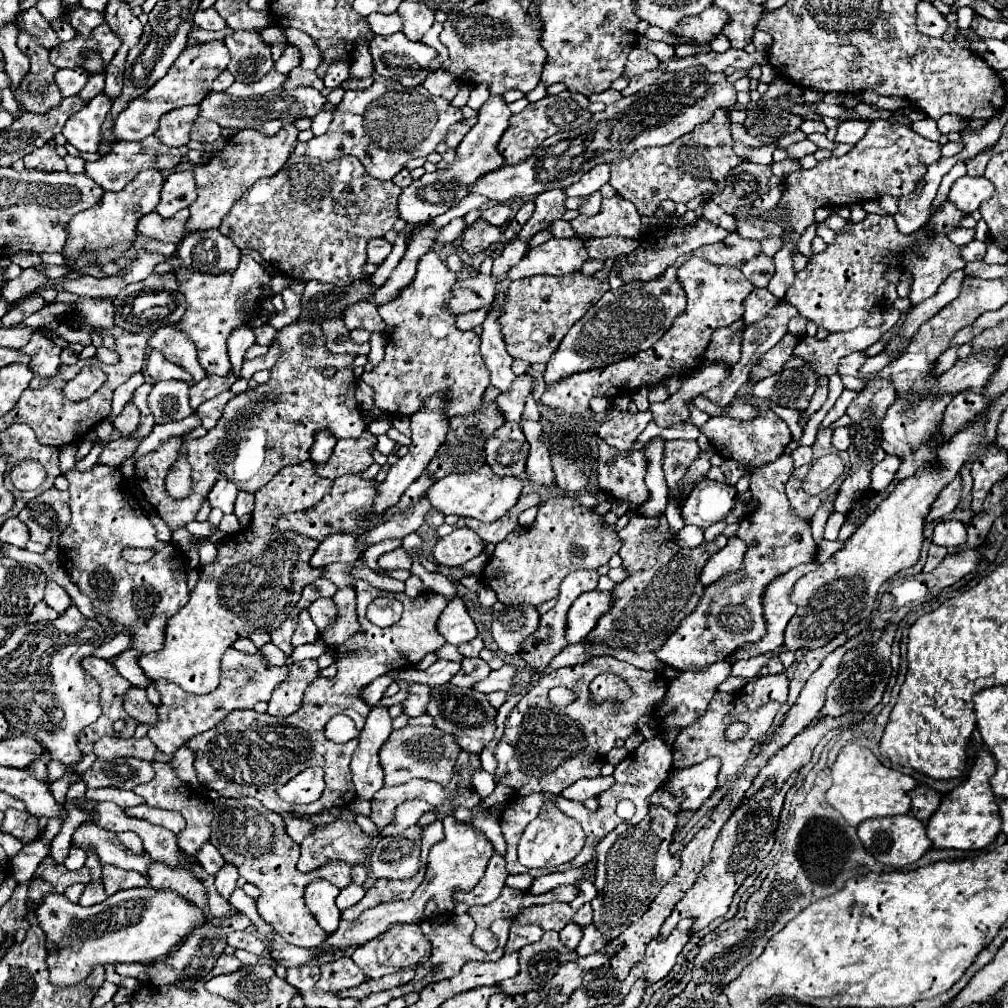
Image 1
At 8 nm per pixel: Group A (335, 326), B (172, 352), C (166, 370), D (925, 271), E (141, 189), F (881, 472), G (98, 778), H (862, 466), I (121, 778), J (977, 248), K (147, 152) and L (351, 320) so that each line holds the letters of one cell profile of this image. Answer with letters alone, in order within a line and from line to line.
A
B
C
D
E
F
G I
H
J
K
L

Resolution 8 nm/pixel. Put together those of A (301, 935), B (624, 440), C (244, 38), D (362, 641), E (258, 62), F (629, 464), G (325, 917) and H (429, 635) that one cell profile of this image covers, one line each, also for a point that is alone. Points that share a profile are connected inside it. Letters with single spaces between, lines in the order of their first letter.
A
B
C E
D H
F
G

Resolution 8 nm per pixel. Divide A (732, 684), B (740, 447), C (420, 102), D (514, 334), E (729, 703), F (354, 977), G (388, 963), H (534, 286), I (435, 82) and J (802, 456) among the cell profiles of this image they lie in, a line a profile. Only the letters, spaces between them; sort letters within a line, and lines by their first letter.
A
B
C
D H
E
F
G
I
J

